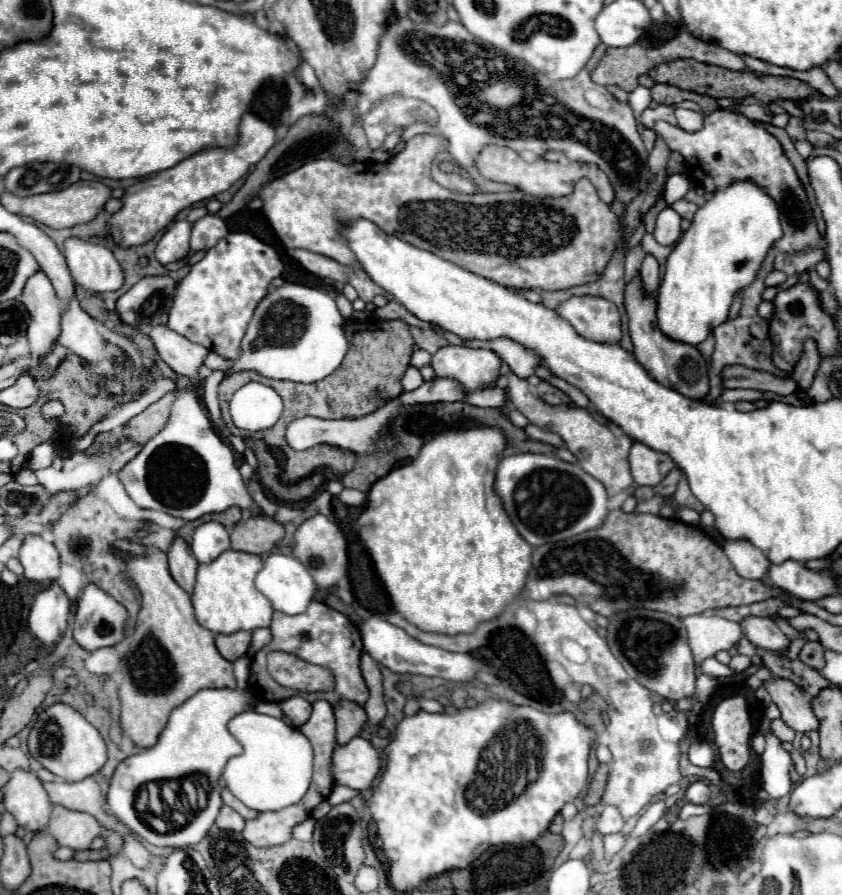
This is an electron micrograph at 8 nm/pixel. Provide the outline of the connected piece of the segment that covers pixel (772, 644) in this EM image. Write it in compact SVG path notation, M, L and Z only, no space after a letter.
M747 617L743 619L741 625L747 639L765 651L785 653L787 647L791 645L787 635L777 627L775 619L771 617Z

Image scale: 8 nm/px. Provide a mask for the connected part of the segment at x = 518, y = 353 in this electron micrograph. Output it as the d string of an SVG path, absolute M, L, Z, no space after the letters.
M497 339L497 341L465 341L467 347L475 347L475 349L491 349L495 351L517 377L527 379L529 375L533 375L535 365L539 363L539 359L529 353L529 349L517 345L515 341L509 339Z

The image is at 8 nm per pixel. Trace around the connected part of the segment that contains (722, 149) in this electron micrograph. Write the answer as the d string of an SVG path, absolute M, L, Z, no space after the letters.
M717 109L705 117L705 125L697 133L689 133L677 126L661 121L661 137L671 149L689 153L687 165L693 167L693 179L707 191L715 193L729 187L735 181L753 181L759 185L779 207L783 237L775 241L775 249L783 253L805 253L821 245L821 233L817 229L815 215L811 211L803 183L799 181L793 163L789 161L783 145L775 135L763 127L751 123L739 113Z

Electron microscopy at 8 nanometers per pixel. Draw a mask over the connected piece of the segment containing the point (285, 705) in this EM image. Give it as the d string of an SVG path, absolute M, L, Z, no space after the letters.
M295 695L295 697L289 697L289 701L281 701L279 703L281 709L283 709L283 715L295 725L295 727L301 727L303 723L307 723L307 719L311 717L311 703L305 701L303 697Z

